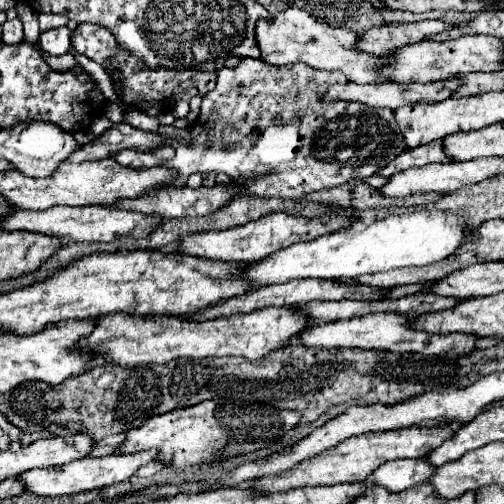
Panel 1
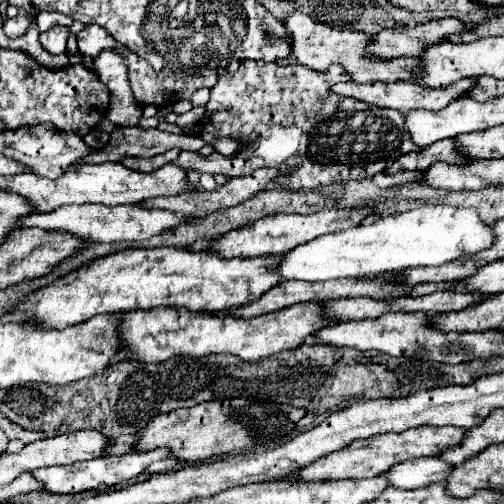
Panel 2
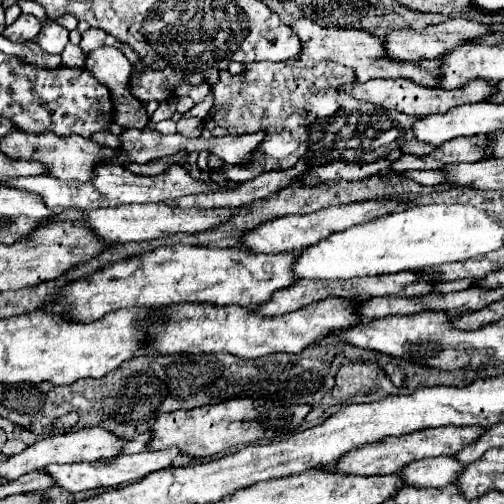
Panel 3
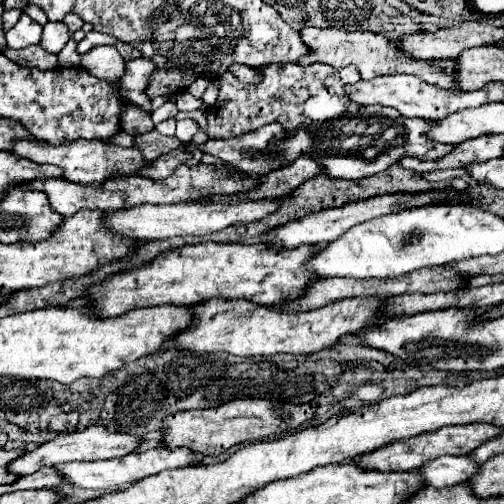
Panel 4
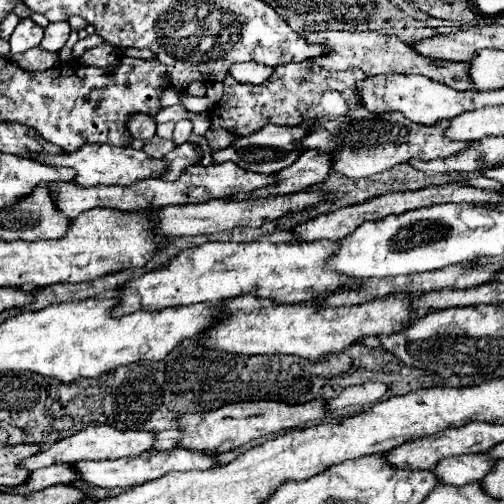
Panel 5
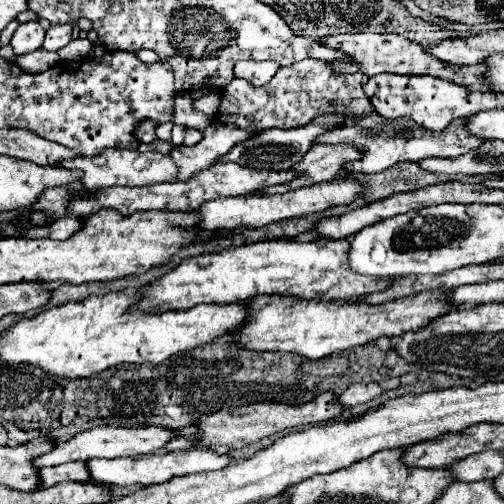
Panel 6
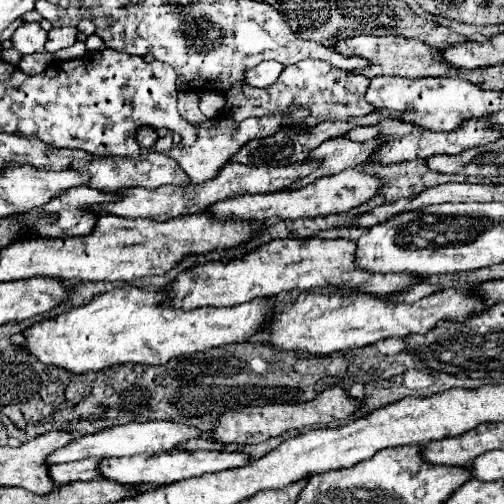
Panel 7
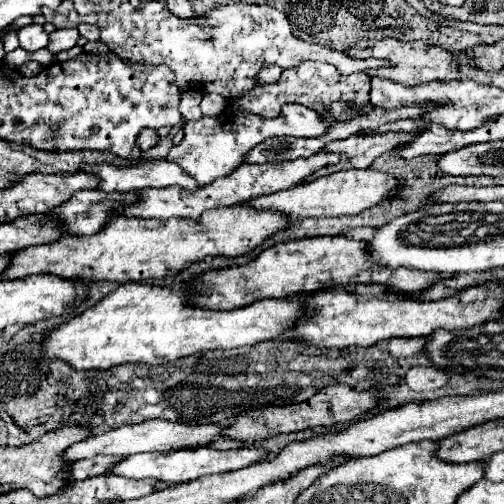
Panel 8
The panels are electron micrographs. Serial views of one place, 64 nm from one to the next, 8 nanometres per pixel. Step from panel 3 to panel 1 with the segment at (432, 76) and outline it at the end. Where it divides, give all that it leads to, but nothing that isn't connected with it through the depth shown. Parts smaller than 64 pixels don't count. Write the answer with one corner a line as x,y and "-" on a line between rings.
288,8
280,12
272,22
260,20
256,26
256,38
258,46
262,50
262,60
284,66
292,62
304,62
310,68
318,70
340,70
348,76
348,80
356,84
370,84
370,82
388,82
390,78
380,72
384,66
384,58
360,52
356,48
358,44
358,34
344,30
344,28
334,28
328,26
326,22
318,22
312,18
308,12
298,10
298,8

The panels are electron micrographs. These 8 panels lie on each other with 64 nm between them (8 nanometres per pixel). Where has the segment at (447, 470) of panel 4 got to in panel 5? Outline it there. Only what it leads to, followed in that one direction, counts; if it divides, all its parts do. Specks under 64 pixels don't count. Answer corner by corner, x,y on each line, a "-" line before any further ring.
468,454
468,456
454,456
448,460
442,460
434,468
434,472
440,484
464,486
464,484
482,480
494,466
496,466
496,458
488,454

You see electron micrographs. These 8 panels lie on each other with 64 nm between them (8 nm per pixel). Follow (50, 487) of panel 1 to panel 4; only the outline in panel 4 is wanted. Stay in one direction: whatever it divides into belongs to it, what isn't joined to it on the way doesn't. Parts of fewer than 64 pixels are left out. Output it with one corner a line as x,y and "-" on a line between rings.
154,448
154,450
146,450
146,452
132,452
120,460
98,460
98,462
80,462
80,464
58,464
56,468
62,472
62,476
80,486
80,488
110,488
110,490
120,490
120,488
126,488
126,486
132,486
134,482
146,478
146,476
154,476
154,474
160,474
164,470
170,470
170,468
186,468
186,466
192,466
192,464
198,464
196,462
196,456
192,450
188,448
176,448
176,450
170,450
170,448

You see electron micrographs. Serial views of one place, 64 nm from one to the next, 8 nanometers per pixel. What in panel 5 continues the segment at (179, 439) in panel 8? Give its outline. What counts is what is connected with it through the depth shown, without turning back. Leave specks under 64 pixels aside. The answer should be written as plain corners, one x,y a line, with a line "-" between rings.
88,426
80,432
76,432
70,438
64,438
60,442
56,442
52,448
42,450
30,458
26,458
22,464
26,470
34,472
38,468
44,466
52,466
52,464
72,464
72,462
80,462
80,460
114,460
114,458
124,458
124,456
138,456
142,452
152,450
156,442
156,432
148,432
148,430
118,430
118,428
108,428
108,426

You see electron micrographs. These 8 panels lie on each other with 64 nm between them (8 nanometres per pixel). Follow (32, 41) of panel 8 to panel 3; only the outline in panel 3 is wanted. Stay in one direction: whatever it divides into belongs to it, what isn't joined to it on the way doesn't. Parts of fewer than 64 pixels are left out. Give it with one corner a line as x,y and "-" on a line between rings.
20,14
20,18
18,18
12,26
8,26
8,28
4,30
4,36
6,36
8,40
12,40
12,42
36,40
40,28
42,28
42,24
40,24
34,16
30,16
30,14

